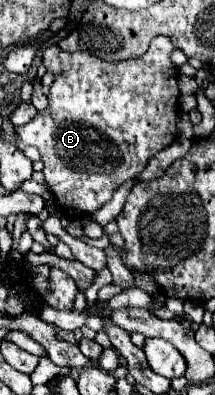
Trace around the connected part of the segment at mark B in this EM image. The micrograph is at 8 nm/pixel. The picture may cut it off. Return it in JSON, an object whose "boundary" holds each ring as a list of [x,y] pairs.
{"boundary":[[[158,35],[142,57],[124,63],[106,63],[90,53],[64,53],[58,45],[50,45],[44,51],[42,65],[54,75],[48,109],[26,125],[16,127],[16,137],[26,145],[38,147],[44,161],[44,177],[56,195],[60,211],[68,215],[88,215],[100,209],[124,181],[140,173],[158,151],[176,139],[180,91],[178,67],[170,59],[174,49],[176,47],[168,37]]]}

